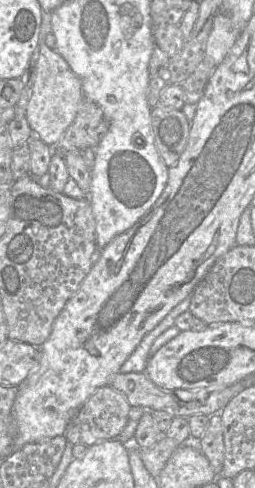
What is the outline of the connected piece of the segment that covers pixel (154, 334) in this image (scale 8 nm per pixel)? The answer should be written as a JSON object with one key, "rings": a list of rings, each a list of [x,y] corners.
{"rings":[[[190,297],[182,300],[175,306],[149,333],[147,333],[133,353],[126,359],[120,368],[120,373],[144,372],[149,360],[149,352],[152,344],[164,331],[175,325],[175,319],[189,310]]]}

